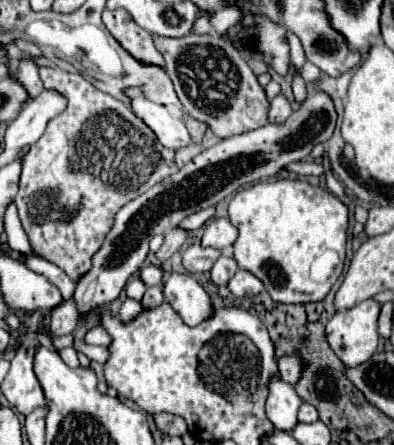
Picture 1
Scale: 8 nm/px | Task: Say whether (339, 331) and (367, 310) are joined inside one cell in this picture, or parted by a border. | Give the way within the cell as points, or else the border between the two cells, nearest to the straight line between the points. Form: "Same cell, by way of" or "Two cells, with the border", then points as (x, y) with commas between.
Same cell, by way of (353, 327)

